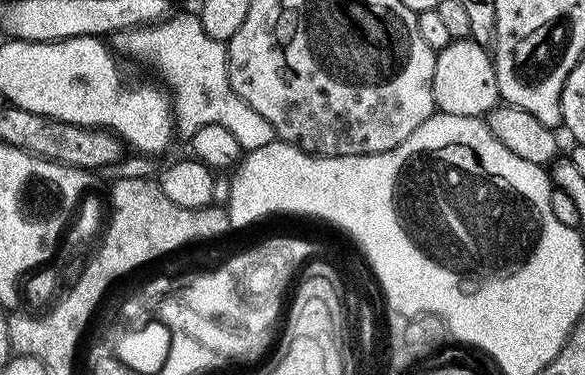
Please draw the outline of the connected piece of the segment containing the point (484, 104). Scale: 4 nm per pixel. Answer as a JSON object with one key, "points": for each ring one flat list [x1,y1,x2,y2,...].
{"points":[[454,39,447,49,437,52,433,101,440,113,455,113,455,117,485,117,501,99,495,77,492,54,473,39]]}

